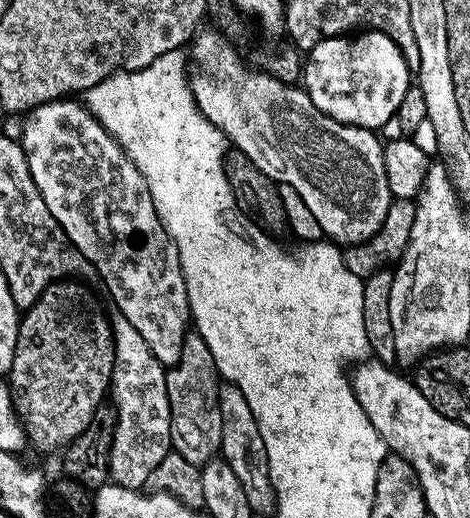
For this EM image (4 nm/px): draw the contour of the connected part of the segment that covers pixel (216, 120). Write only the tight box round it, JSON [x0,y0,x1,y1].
[188,29,393,245]

